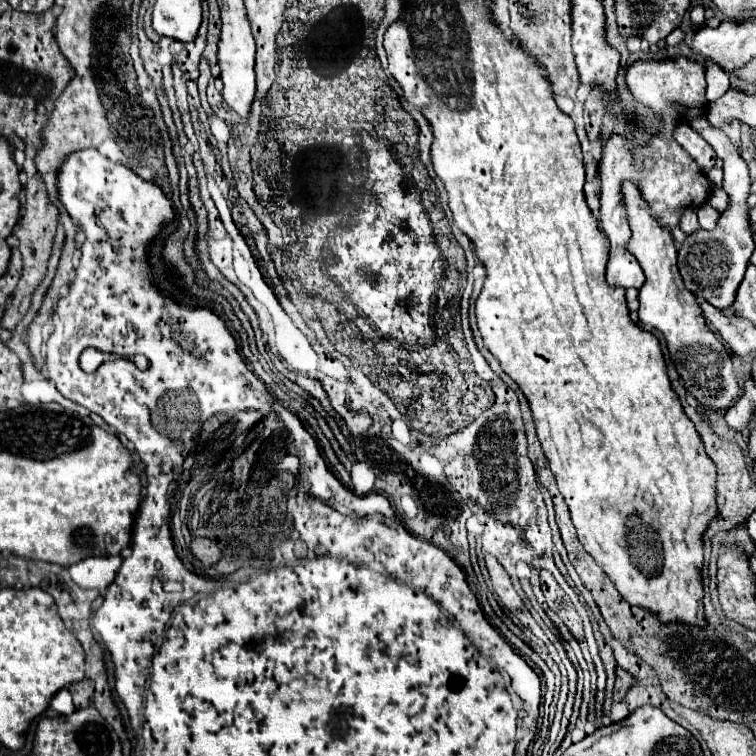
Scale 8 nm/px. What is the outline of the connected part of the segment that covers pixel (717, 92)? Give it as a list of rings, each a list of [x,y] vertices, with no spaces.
[[[707,62],[705,68],[707,68],[707,100],[715,102],[731,88],[729,74],[719,70],[719,66],[713,66],[713,62]]]

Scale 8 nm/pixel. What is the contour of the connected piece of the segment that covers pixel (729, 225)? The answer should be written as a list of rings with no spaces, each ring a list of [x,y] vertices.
[[[683,110],[683,116],[685,116],[685,122],[691,128],[699,130],[701,136],[713,146],[717,156],[723,158],[723,186],[721,188],[729,194],[729,204],[727,204],[727,210],[719,216],[715,230],[711,230],[711,232],[699,230],[699,232],[687,236],[687,240],[679,248],[679,272],[683,276],[685,286],[695,296],[703,296],[711,306],[723,310],[723,308],[731,306],[731,302],[735,300],[739,282],[743,280],[747,262],[749,262],[753,248],[755,248],[753,232],[749,226],[749,208],[747,208],[749,184],[751,184],[749,170],[747,170],[745,160],[739,156],[737,148],[725,136],[725,132],[711,130],[711,126],[707,126],[707,118],[703,112]]]

